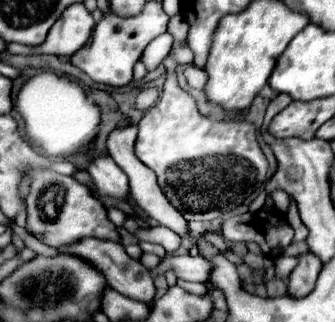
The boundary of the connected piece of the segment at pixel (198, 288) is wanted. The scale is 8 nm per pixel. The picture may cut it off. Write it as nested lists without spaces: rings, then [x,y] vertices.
[[[177,279],[177,285],[179,285],[184,290],[190,293],[197,295],[204,295],[208,292],[208,289],[204,283],[188,282],[181,279]]]

